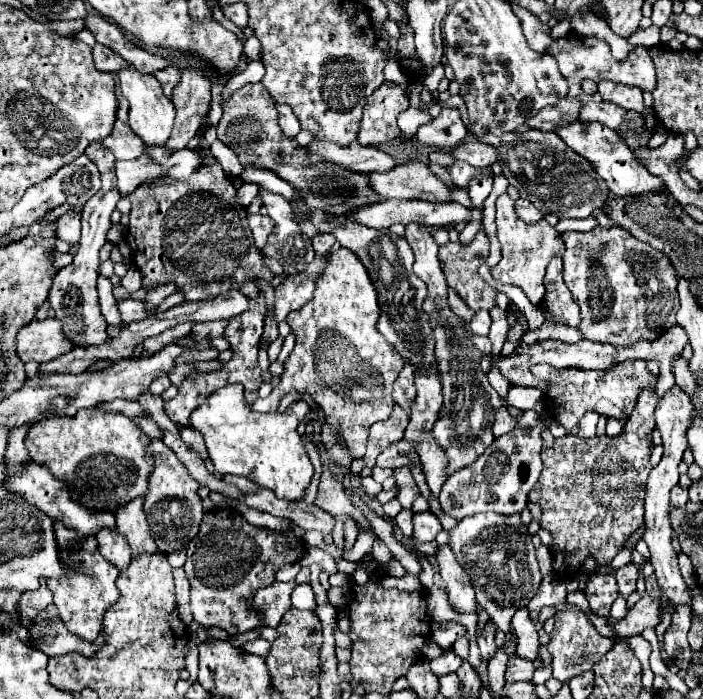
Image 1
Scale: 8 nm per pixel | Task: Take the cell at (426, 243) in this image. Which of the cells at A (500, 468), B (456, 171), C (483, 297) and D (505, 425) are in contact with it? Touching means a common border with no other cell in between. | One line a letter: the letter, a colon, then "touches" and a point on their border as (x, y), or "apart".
A: touches (474, 460)
B: apart
C: touches (442, 268)
D: touches (493, 420)

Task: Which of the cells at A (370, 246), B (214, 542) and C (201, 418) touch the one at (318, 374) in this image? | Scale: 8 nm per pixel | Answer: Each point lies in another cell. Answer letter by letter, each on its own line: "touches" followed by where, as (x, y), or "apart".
A: touches (376, 299)
B: apart
C: touches (261, 412)

